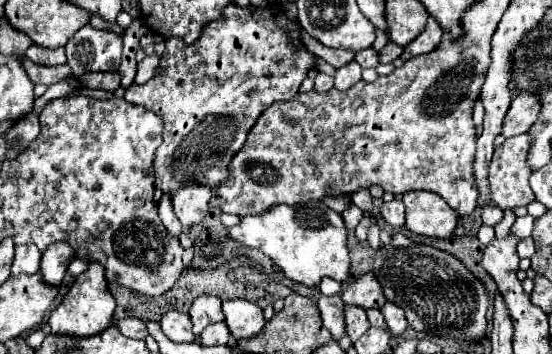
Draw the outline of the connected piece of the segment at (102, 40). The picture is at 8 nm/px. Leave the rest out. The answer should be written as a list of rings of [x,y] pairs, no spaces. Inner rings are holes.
[[[83,26],[65,46],[67,64],[75,76],[87,72],[117,72],[121,64],[123,38],[109,30]]]

